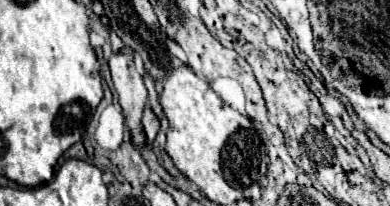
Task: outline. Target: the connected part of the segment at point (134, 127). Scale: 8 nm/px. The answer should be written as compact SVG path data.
M130 49L114 53L108 63L110 63L112 81L114 81L114 87L118 91L120 105L122 105L122 111L126 117L126 125L128 125L130 135L132 135L132 143L134 143L134 147L140 149L140 147L148 145L146 135L144 135L142 125L140 125L142 109L144 109L146 99L148 99L142 75L138 73L138 69L134 65L134 55Z

